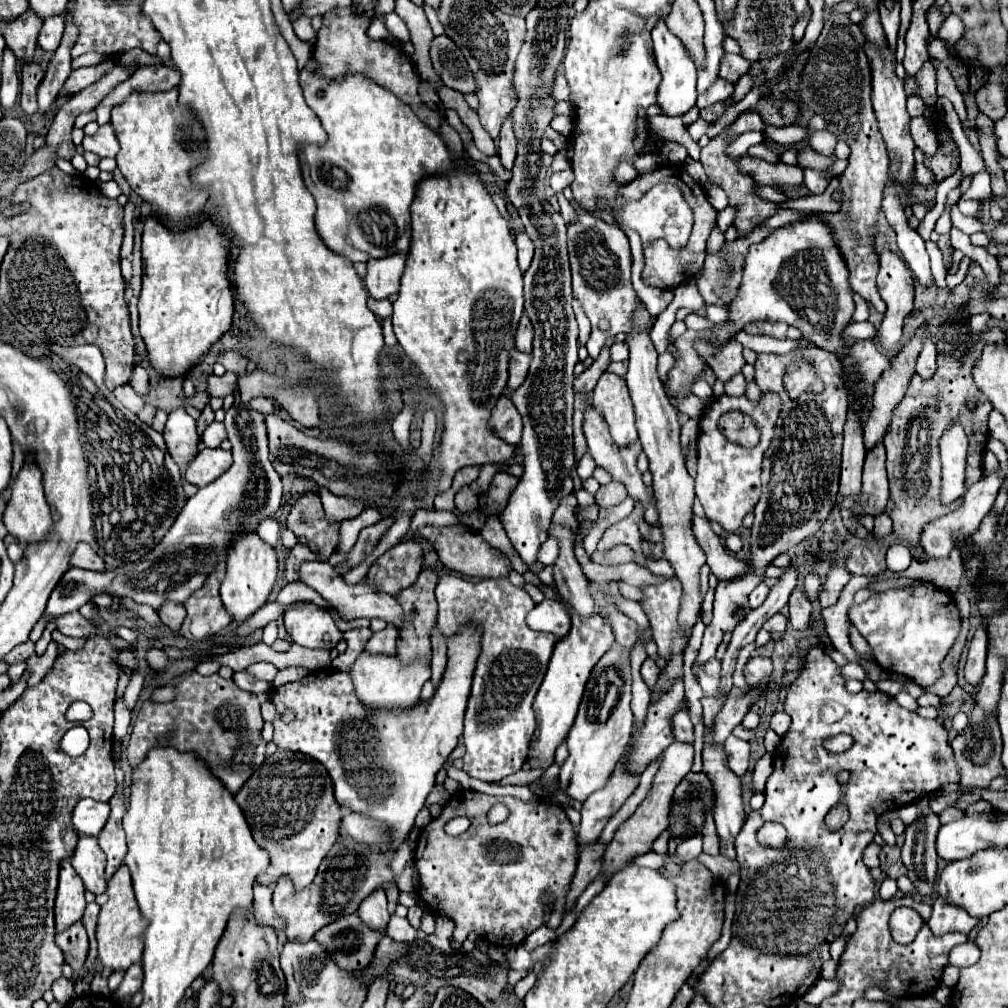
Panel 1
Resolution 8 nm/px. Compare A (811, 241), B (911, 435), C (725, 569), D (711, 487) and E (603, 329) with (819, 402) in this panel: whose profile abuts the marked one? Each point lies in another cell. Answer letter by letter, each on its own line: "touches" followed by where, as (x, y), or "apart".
A: touches (829, 351)
B: apart
C: touches (738, 575)
D: touches (770, 443)
E: apart

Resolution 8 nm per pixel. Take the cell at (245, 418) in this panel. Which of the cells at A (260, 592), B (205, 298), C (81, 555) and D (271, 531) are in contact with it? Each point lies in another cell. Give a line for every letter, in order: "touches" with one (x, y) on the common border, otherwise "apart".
A: touches (233, 536)
B: apart
C: touches (88, 569)
D: touches (260, 521)

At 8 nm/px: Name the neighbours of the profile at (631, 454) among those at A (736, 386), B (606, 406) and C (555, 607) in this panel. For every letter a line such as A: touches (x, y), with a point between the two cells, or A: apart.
A: apart
B: touches (609, 430)
C: apart

